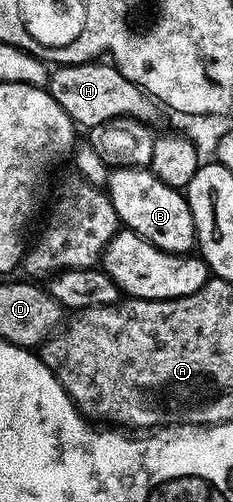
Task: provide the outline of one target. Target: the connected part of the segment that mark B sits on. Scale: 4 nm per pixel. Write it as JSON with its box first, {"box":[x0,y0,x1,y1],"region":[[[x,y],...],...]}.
{"box":[106,169,197,256],"region":[[[113,169],[108,176],[106,193],[112,199],[112,207],[121,223],[150,244],[171,254],[185,256],[197,249],[194,216],[188,207],[187,197],[174,187],[162,184],[151,169]]]}

